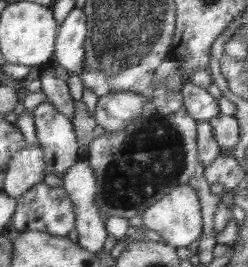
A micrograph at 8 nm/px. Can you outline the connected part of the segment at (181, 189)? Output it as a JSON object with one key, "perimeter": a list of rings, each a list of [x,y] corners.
{"perimeter":[[[190,185],[175,187],[169,194],[162,196],[158,203],[147,208],[141,216],[142,224],[148,230],[155,231],[161,235],[163,242],[175,249],[189,247],[199,238],[201,228],[205,228],[205,220],[201,214],[201,202],[199,192]]]}

